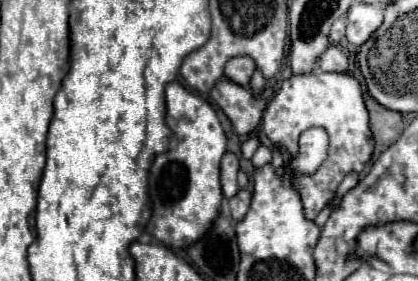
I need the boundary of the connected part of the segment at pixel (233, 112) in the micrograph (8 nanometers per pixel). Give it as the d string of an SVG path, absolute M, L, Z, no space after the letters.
M224 77L214 85L210 97L226 113L234 131L238 135L248 135L260 123L262 109L272 97L272 91L266 89L262 97L254 97L246 87L238 87L236 83L230 83L230 79Z

